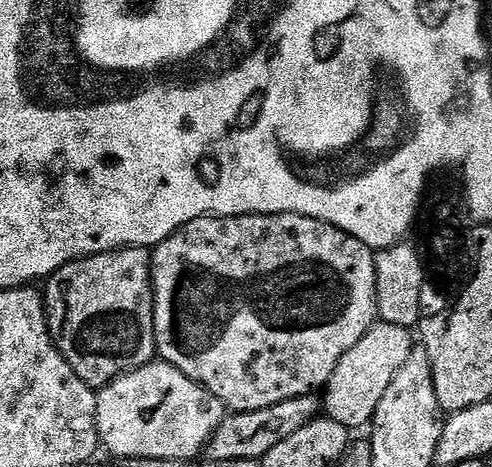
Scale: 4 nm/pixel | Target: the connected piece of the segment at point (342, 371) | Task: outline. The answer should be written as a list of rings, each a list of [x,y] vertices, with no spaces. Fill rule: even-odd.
[[[376,322],[361,338],[361,342],[357,342],[357,346],[353,346],[353,350],[349,350],[341,362],[337,362],[331,379],[325,385],[325,400],[335,400],[335,404],[343,408],[343,404],[355,404],[359,396],[379,396],[379,392],[385,392],[389,382],[393,382],[393,374],[405,366],[416,347],[411,335],[413,332],[410,328]],[[351,360],[355,368],[351,368]],[[355,388],[359,388],[359,392],[355,392]]]

